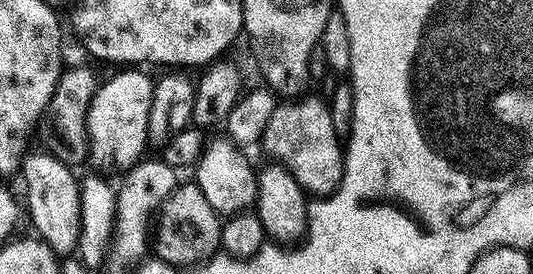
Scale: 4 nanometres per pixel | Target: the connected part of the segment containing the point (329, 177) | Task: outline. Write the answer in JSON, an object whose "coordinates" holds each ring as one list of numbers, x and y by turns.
{"coordinates":[[300,97,294,101,280,102,273,109,273,117,265,125,265,133,261,140,261,148,268,155,268,160,284,167,294,179,303,186,303,190,315,197,324,197,333,194,339,188,343,179,345,166,345,147,341,138,334,132,333,120,326,102,312,97]]}

